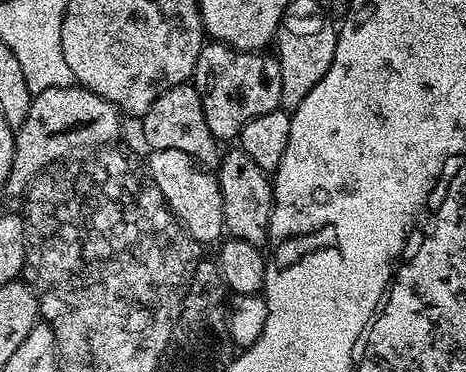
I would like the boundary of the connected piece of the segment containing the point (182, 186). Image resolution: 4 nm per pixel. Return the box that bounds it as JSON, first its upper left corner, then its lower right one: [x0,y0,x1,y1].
[148,149,226,245]

